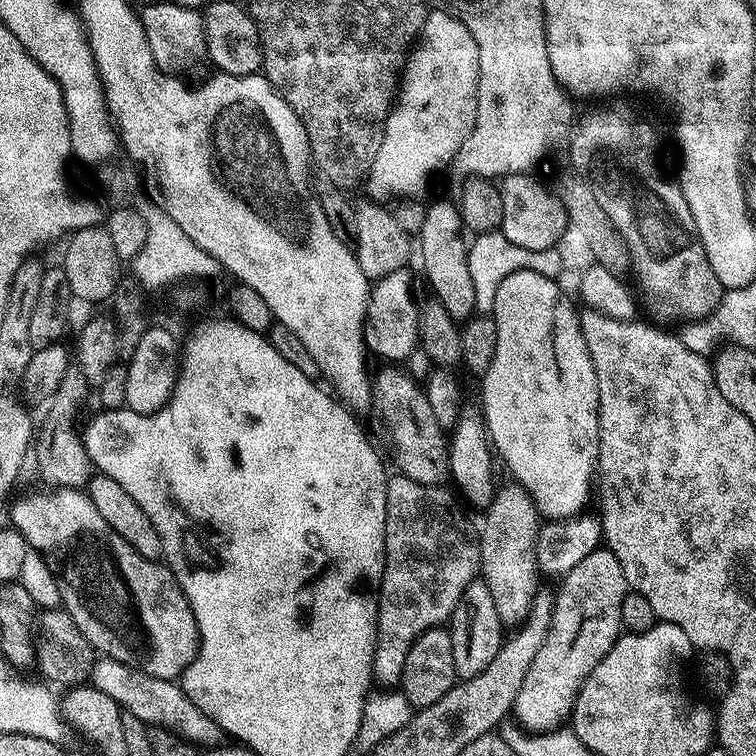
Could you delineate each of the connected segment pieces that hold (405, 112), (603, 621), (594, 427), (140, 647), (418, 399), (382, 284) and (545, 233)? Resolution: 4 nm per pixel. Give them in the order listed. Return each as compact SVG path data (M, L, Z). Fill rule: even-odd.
M431 9L405 61L398 97L384 127L382 146L366 177L373 201L419 197L419 192L427 190L432 175L460 156L477 121L479 77L478 44L469 28L457 15Z
M607 546L595 548L593 552L586 554L586 558L582 558L582 562L574 566L574 570L565 574L559 584L560 590L556 590L554 594L556 605L552 611L546 642L542 642L534 662L530 662L530 670L522 682L522 690L518 690L514 709L515 723L531 733L553 731L571 717L582 682L586 682L590 670L594 670L594 666L598 666L598 662L606 658L614 642L622 635L620 607L622 598L630 589L626 582L626 574L622 574L622 565Z
M534 268L519 269L503 278L494 295L494 304L490 313L496 322L498 330L498 346L494 346L494 362L490 362L490 370L482 374L484 385L480 388L480 400L484 425L487 428L488 438L495 455L504 459L506 467L512 471L511 476L517 483L523 485L528 491L541 517L549 521L566 520L569 516L578 516L585 511L588 504L588 495L594 492L594 477L597 475L596 459L600 449L598 438L598 378L594 374L594 362L590 358L590 350L586 346L586 338L582 334L580 325L580 312L578 308L568 301L568 296L559 288L560 285L555 279L544 277L536 273Z
M58 488L44 491L48 492L28 492L25 496L18 497L16 501L13 502L12 500L10 504L10 507L12 506L12 520L10 520L10 524L11 527L17 528L22 534L22 538L29 540L31 547L38 550L40 555L48 561L48 565L51 566L52 573L56 576L56 581L60 587L60 604L64 611L70 614L70 618L74 618L74 626L78 626L78 630L82 630L86 642L90 642L92 649L99 653L101 657L117 660L134 670L142 670L146 674L154 674L154 678L176 680L183 677L185 670L190 666L190 662L194 662L196 651L200 649L202 629L196 625L194 610L190 610L190 602L184 591L181 590L174 573L169 570L167 564L160 562L160 576L156 576L156 580L160 580L160 584L156 584L156 580L148 580L148 572L140 572L140 568L148 568L148 560L142 558L142 554L138 554L138 550L134 550L134 546L130 546L130 542L126 542L126 538L119 536L110 526L110 522L106 522L106 518L102 518L102 514L98 514L98 509L94 506L94 502L90 502L87 491L78 488Z
M386 364L373 377L372 406L388 426L397 471L423 485L443 487L451 479L448 456L449 441L444 429L431 411L423 387L394 364Z
M399 268L386 274L371 285L368 293L368 310L364 318L364 346L373 357L381 356L384 362L402 362L420 343L420 308L412 297L412 276L408 270Z
M513 172L510 176L503 177L499 185L502 194L502 222L499 232L514 244L514 246L524 247L530 253L539 254L547 250L555 249L556 244L562 238L563 231L567 228L567 212L562 202L556 196L551 187L548 188L540 180L535 180L535 175L527 172Z

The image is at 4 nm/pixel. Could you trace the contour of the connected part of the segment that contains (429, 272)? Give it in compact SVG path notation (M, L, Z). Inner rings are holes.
M452 199L438 200L426 206L426 219L422 224L422 230L417 233L418 254L422 256L424 274L433 290L433 297L440 301L440 304L450 314L452 320L463 322L475 313L474 285L472 283L468 267L468 242L462 230L464 223L461 218L459 205Z

